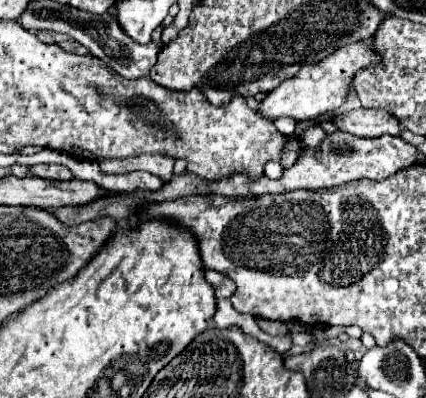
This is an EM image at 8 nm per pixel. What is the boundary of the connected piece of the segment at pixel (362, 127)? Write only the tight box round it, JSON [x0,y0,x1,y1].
[333,110,403,138]

